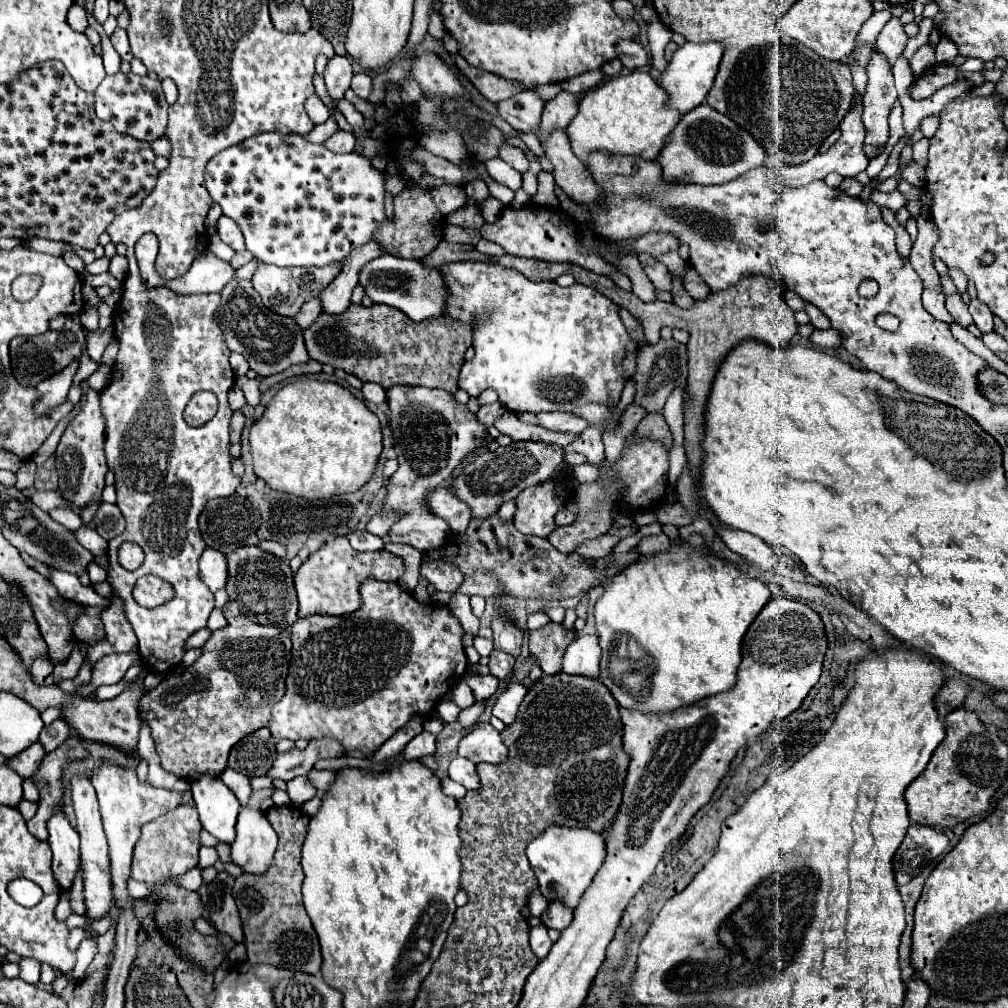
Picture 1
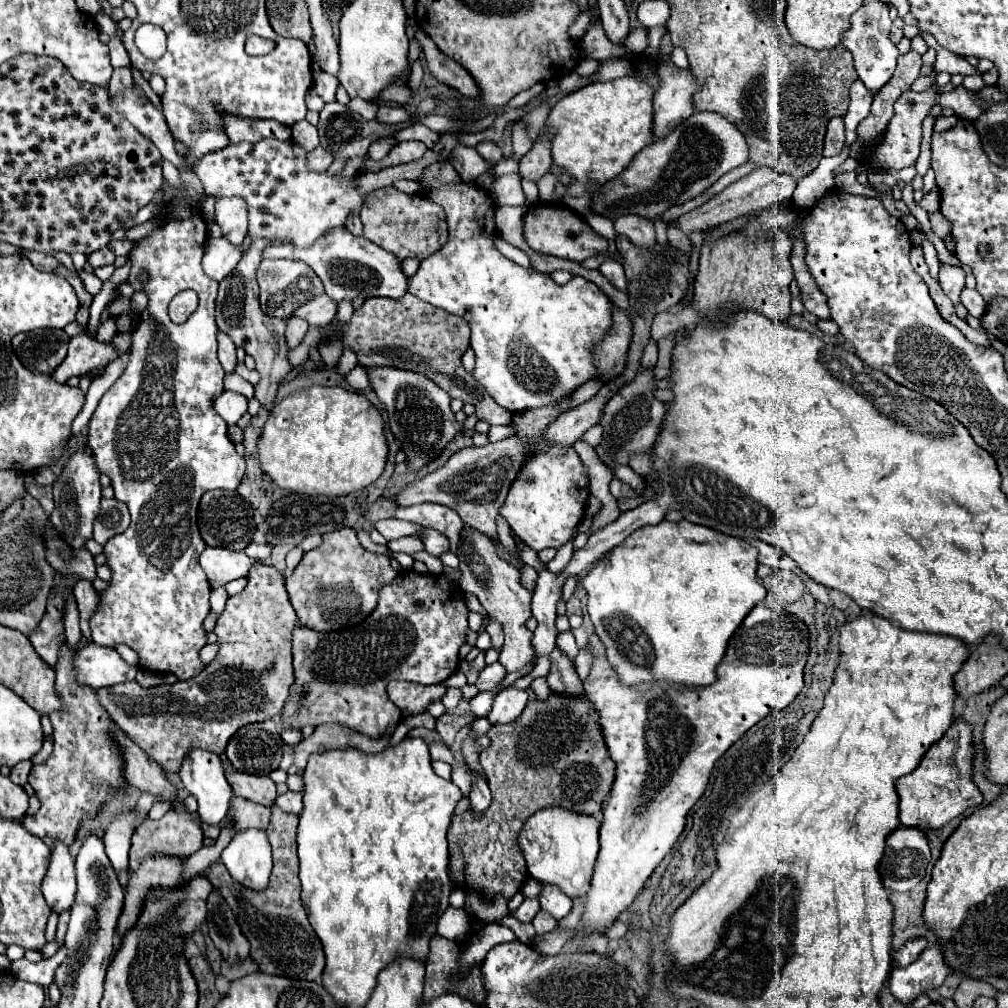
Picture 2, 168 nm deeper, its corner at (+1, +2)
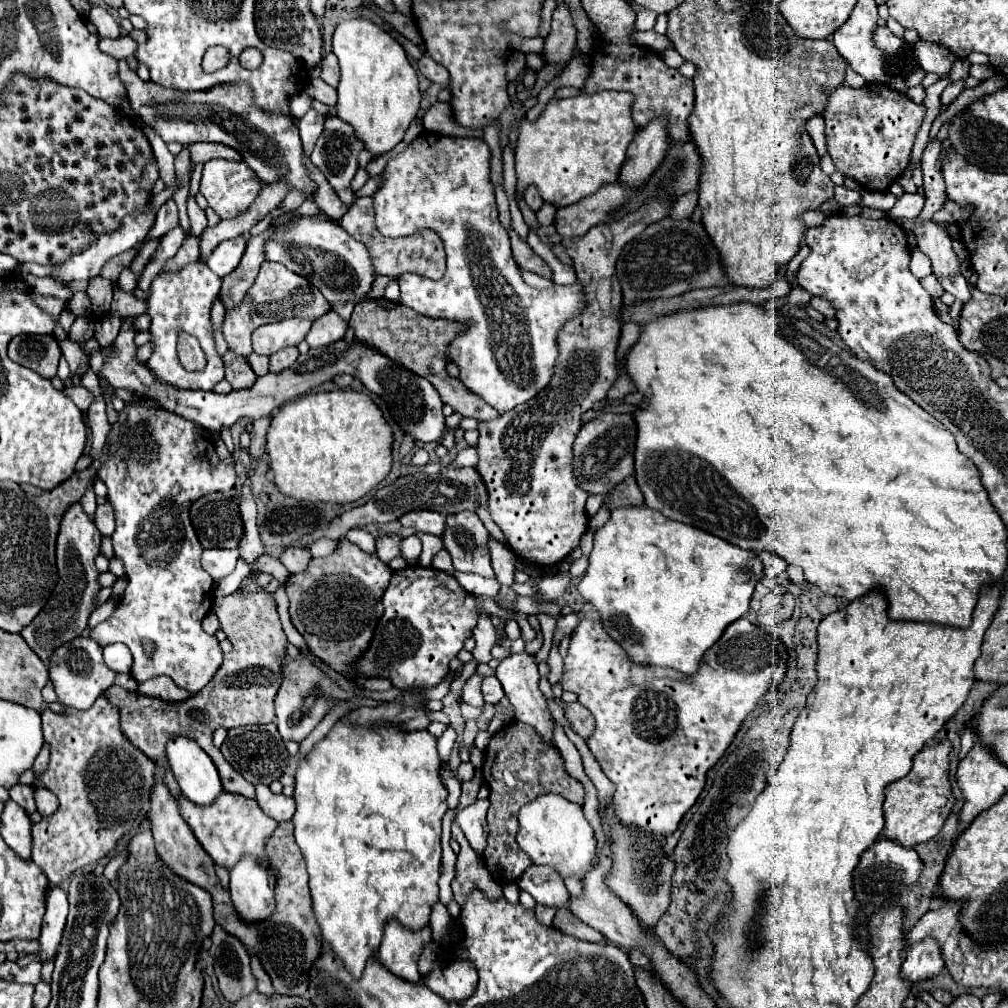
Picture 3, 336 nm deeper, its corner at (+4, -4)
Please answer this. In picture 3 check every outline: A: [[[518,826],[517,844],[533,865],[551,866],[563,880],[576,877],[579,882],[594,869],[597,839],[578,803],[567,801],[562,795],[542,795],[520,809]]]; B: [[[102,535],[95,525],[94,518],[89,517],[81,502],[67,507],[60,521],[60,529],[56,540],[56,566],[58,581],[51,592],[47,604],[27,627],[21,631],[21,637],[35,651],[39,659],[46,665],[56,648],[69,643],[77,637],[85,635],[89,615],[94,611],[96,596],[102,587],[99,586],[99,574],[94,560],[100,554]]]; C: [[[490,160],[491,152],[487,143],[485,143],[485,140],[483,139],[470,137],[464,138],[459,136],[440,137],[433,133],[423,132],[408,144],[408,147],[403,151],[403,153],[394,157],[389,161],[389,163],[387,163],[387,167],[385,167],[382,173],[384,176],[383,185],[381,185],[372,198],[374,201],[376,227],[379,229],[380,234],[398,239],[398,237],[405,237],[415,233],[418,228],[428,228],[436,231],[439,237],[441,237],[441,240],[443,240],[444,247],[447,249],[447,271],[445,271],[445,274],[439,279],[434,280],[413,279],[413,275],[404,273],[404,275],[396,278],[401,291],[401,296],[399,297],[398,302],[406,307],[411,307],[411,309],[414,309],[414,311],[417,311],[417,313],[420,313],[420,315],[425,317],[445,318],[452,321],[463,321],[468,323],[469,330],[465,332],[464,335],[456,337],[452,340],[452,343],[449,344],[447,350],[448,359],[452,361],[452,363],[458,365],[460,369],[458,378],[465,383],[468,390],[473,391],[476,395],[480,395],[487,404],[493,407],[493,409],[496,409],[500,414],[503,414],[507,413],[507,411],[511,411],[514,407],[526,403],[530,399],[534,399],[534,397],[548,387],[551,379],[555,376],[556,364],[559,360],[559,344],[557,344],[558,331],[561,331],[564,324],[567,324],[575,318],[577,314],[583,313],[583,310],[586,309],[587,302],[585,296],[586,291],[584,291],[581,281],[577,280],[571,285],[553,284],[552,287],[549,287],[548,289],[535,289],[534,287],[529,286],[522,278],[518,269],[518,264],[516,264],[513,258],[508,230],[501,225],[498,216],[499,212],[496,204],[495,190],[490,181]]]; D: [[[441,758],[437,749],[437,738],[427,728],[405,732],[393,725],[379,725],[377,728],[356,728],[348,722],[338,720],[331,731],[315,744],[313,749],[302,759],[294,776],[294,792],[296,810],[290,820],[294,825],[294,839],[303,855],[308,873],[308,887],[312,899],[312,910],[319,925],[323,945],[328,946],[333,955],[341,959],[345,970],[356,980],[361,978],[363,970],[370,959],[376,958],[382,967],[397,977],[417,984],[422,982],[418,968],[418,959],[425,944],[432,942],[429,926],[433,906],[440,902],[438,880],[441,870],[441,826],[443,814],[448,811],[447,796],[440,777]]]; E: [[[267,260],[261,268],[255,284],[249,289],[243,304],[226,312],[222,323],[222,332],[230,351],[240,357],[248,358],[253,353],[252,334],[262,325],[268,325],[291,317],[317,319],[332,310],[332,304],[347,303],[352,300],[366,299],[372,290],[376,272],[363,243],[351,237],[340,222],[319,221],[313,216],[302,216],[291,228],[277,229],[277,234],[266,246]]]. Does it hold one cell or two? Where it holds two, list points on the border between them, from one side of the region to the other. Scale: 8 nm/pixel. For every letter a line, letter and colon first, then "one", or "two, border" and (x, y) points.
A: one
B: one
C: one
D: two, border (428, 926), (412, 931), (398, 921), (390, 921), (383, 929), (376, 957)
E: two, border (267, 260), (283, 264), (292, 272), (306, 278), (331, 304)

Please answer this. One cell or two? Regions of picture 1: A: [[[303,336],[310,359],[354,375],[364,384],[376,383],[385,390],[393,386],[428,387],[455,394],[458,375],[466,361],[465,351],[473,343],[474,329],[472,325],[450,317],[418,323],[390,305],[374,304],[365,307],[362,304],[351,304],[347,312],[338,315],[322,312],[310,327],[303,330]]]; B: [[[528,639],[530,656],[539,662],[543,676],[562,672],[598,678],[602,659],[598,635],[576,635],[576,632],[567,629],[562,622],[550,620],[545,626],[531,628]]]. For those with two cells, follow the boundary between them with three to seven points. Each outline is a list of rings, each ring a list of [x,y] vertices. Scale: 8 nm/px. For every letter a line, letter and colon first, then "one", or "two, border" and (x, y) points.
A: one
B: two, border (576, 635), (567, 644), (563, 652), (559, 664), (560, 671)

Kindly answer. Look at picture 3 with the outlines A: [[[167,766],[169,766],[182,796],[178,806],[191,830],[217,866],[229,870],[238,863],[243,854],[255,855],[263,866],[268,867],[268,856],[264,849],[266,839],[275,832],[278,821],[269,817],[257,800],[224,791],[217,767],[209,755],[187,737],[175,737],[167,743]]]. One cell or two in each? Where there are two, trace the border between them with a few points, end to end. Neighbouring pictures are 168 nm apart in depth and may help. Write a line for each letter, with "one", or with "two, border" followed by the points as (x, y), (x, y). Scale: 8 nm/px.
A: two, border (223, 789), (218, 797), (208, 805), (199, 805), (184, 795), (182, 796)

